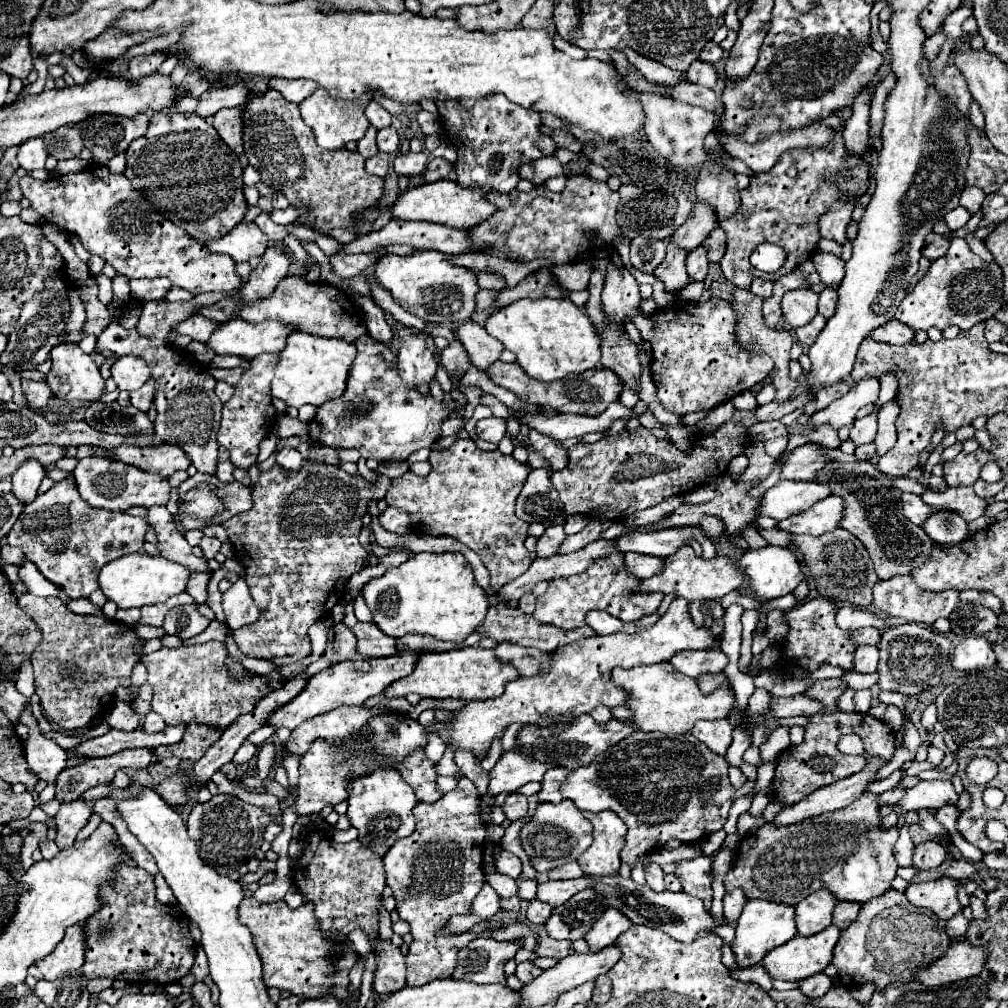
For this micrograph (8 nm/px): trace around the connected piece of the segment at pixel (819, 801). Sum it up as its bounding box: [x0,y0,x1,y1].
[774,757,888,825]

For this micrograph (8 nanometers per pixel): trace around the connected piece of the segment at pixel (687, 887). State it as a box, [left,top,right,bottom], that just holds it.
[676,857,712,907]

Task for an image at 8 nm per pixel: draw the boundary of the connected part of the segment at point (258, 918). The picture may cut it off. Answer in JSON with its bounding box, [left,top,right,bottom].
[240,897,358,999]

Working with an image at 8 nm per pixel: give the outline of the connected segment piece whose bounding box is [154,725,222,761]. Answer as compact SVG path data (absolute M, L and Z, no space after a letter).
M188 725L186 731L184 731L182 741L178 741L176 745L168 745L168 747L156 747L154 753L158 757L176 755L178 759L194 759L194 761L198 761L206 753L206 749L220 739L220 735L222 733L216 731L216 727Z

